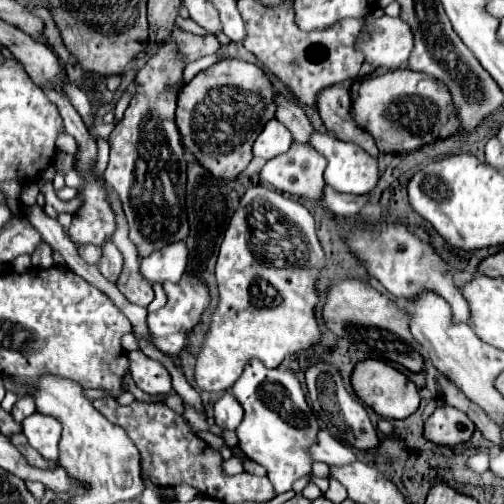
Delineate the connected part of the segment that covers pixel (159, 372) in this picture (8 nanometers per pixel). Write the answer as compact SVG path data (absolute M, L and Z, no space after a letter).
M141 350L129 352L131 374L135 384L147 394L169 394L171 390L171 374L167 368L153 358L147 358Z

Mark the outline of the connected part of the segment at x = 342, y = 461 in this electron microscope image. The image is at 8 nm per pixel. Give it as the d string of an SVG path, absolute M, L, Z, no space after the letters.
M319 430L315 446L311 446L311 458L329 466L345 466L355 460L355 454L349 446L333 438L327 430Z

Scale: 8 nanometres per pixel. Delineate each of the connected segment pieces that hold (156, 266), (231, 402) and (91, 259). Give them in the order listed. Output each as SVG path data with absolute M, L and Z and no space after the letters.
M175 242L175 246L163 246L163 250L155 250L155 254L141 260L141 274L153 282L179 282L187 266L187 244Z
M227 392L217 404L215 404L215 422L223 430L235 430L239 422L243 420L243 408L235 400L231 392Z
M91 244L81 246L81 248L79 248L79 256L81 256L87 264L97 264L99 258L101 258L101 248L99 248L99 246L91 246Z

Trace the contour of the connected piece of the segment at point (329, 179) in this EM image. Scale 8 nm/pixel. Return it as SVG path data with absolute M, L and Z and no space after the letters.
M311 134L311 144L327 158L327 168L325 168L325 182L339 190L339 192L347 192L347 194L369 194L377 182L379 182L379 162L377 158L371 158L371 154L367 154L363 148L351 144L351 142L341 142L331 134Z

